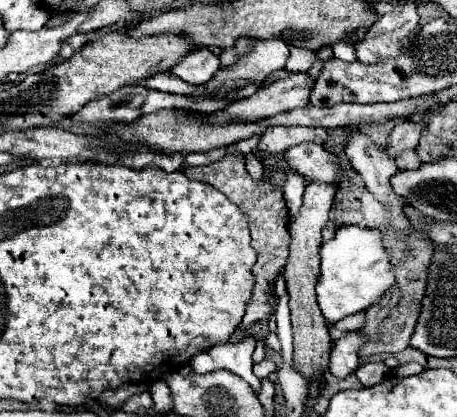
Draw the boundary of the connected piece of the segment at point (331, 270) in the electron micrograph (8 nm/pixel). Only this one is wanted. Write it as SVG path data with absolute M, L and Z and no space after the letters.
M342 226L336 230L336 236L322 244L320 248L320 276L316 284L318 304L326 322L334 324L354 312L368 310L382 294L394 284L390 256L382 246L382 232L360 228L360 226Z

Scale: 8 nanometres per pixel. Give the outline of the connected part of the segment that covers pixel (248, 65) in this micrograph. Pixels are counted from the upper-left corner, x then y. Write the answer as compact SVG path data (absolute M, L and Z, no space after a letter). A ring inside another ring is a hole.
M252 40L252 48L234 66L220 70L208 82L208 96L216 94L216 88L242 88L248 84L260 84L274 70L284 68L288 58L288 44L284 40Z

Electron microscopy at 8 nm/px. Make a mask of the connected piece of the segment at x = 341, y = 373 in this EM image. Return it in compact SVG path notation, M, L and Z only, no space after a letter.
M344 332L330 352L330 372L336 378L346 378L358 368L358 352L362 348L362 332Z

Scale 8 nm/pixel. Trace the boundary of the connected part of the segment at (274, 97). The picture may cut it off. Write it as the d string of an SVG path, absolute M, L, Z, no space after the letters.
M306 72L290 74L284 80L276 80L272 84L264 84L258 88L256 94L236 100L224 110L210 116L212 122L230 122L230 120L262 120L270 118L278 112L308 106L310 104L310 92L314 88L316 80L310 78Z

